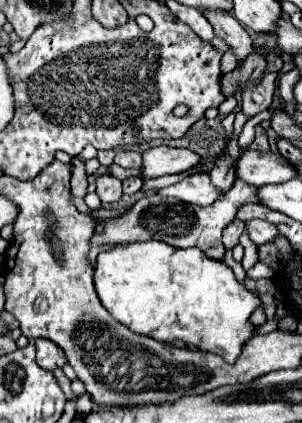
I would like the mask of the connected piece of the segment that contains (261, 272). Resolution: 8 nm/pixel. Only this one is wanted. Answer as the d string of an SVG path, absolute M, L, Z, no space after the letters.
M256 262L256 266L250 268L246 274L248 274L250 278L272 278L272 276L274 276L274 274L272 274L272 268L270 268L270 266L264 266L262 262Z

